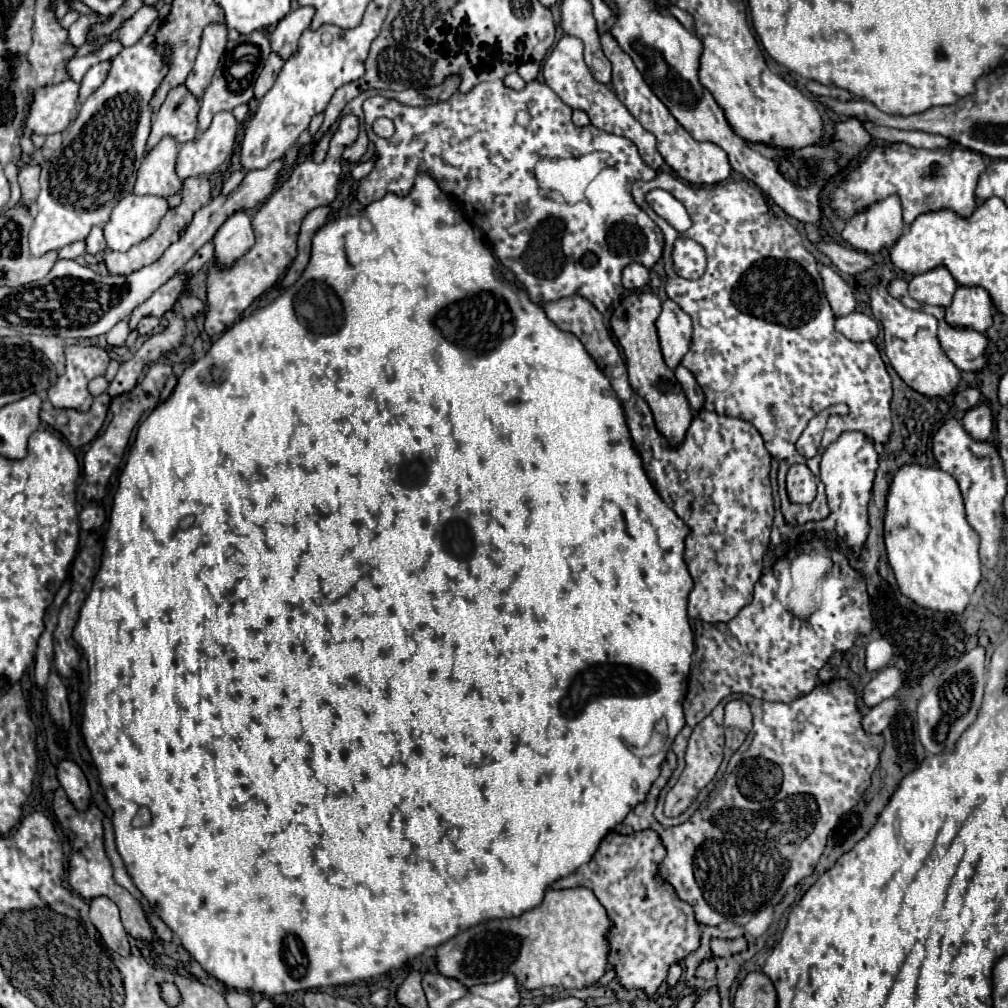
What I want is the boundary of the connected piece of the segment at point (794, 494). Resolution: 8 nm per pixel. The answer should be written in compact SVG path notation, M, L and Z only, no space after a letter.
M806 464L790 466L788 476L786 476L786 490L788 490L790 502L808 504L814 500L816 482L814 482L814 474L810 472L810 468Z

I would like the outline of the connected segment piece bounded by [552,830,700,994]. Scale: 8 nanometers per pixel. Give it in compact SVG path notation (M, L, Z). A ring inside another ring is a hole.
M654 830L634 832L630 836L610 832L600 842L592 862L552 884L552 888L588 886L594 890L612 920L608 966L616 968L624 988L640 988L646 994L654 994L666 980L672 962L680 962L700 944L700 930L692 906L682 902L672 886L656 876L664 854L666 850Z

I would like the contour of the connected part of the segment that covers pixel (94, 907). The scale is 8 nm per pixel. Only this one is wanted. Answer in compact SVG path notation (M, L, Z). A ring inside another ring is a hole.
M106 896L92 898L92 902L90 902L90 920L98 928L98 932L102 934L102 938L108 944L110 950L114 950L122 956L130 954L128 934L126 934L122 922L120 922L118 906L112 900L108 900Z

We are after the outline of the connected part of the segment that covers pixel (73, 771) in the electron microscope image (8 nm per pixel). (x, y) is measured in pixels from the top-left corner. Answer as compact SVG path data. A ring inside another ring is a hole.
M66 758L58 764L58 780L62 784L62 788L66 790L68 798L72 800L72 804L78 808L78 810L86 810L88 802L90 802L90 786L88 786L88 780L84 776L84 772L80 770L80 766Z

